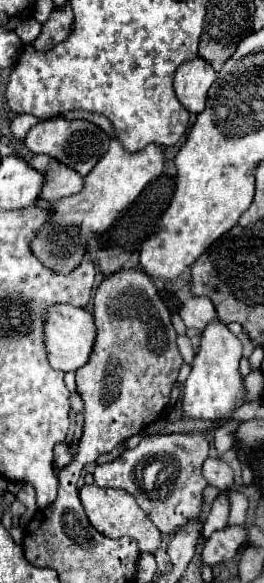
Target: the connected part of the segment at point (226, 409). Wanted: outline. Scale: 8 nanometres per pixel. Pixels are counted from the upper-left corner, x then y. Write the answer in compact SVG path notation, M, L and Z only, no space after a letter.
M213 323L207 331L201 333L199 353L195 355L191 373L183 385L183 401L181 401L181 417L191 421L219 421L227 417L239 401L245 399L243 377L239 375L239 359L241 359L241 343L227 329L227 325Z

